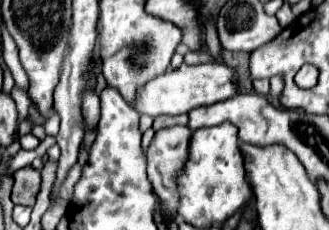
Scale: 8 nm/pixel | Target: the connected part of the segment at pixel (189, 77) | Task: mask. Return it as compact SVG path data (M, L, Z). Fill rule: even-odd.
M182 64L178 68L168 68L164 74L158 78L152 78L146 82L146 86L138 88L136 100L134 100L134 110L138 114L148 114L148 116L160 116L160 114L186 114L198 106L208 106L214 102L228 100L230 96L236 94L236 72L234 68L226 64L196 64L188 66Z

